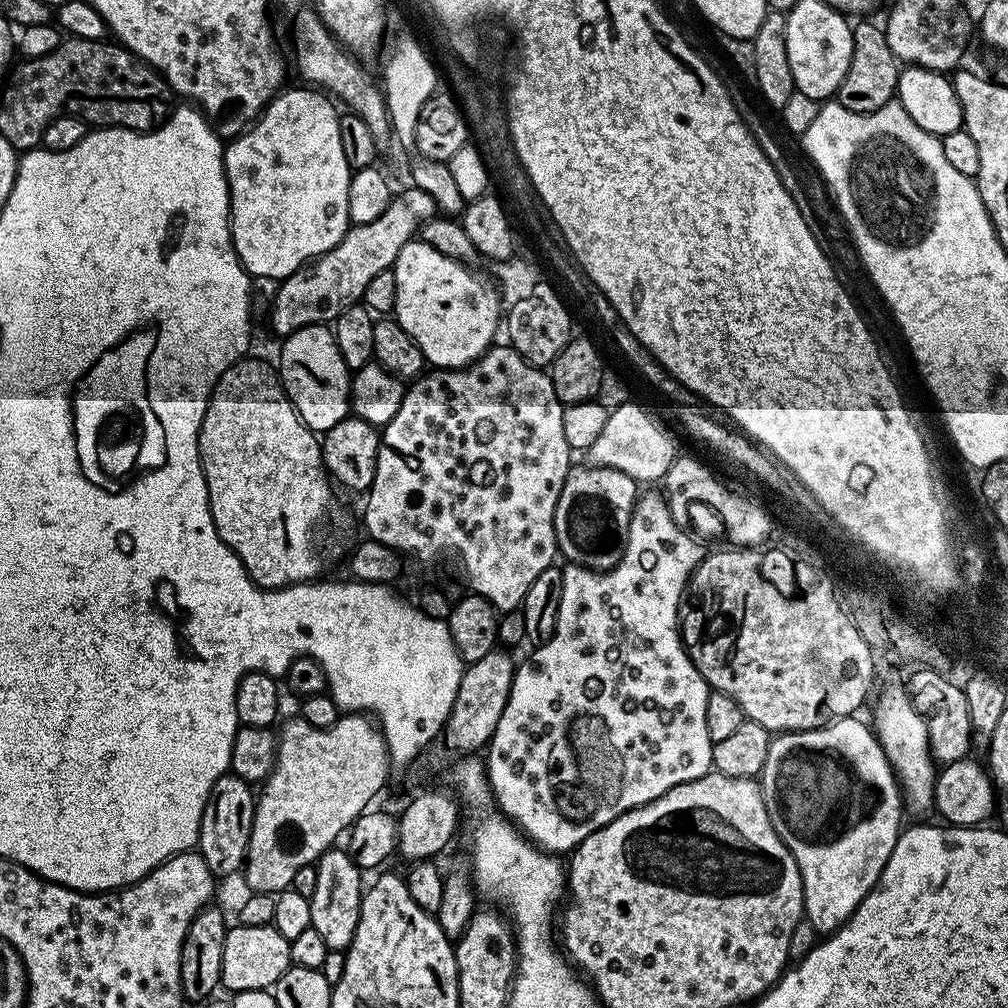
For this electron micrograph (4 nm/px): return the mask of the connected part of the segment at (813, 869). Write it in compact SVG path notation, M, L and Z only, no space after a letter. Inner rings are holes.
M855 715L844 717L843 720L833 720L831 724L825 724L822 728L806 730L805 732L781 732L773 735L770 742L770 754L766 754L766 766L760 771L758 783L764 801L766 802L766 814L770 814L770 822L782 838L782 842L794 854L794 862L798 862L798 870L802 874L802 886L804 887L804 916L815 926L817 933L831 934L837 928L849 920L854 910L866 898L866 894L875 888L890 854L894 850L896 840L900 837L902 823L900 824L900 812L902 813L902 793L898 785L895 773L890 765L886 754L876 740L876 733L867 723L864 724Z

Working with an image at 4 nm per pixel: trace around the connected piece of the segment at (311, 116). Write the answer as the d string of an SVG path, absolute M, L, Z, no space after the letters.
M308 86L300 87L304 88L290 89L291 87L289 87L287 90L281 91L276 95L268 103L267 108L260 113L259 120L248 131L241 132L224 149L224 169L228 179L228 197L232 203L230 213L232 245L240 259L240 265L248 271L249 276L253 278L265 276L266 279L273 280L273 282L279 282L285 276L294 274L298 269L303 268L305 264L315 260L316 257L322 254L326 254L334 246L338 246L338 242L347 234L350 227L348 219L348 195L350 194L350 182L352 181L354 170L346 162L346 153L342 150L342 134L340 133L341 113L339 111L336 112L337 105L323 91L313 90Z

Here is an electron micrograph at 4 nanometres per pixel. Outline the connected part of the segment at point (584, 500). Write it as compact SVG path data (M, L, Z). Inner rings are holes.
M583 467L569 471L562 494L558 494L558 506L554 510L556 546L567 563L605 572L624 557L630 518L638 499L638 484L622 474L622 470Z

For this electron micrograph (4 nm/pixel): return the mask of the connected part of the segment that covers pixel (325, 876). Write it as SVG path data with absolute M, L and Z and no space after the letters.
M336 851L325 852L315 863L318 870L318 886L314 886L314 894L310 900L311 928L318 930L318 935L325 940L330 950L347 950L352 944L354 930L360 917L362 869L348 857L347 851Z

